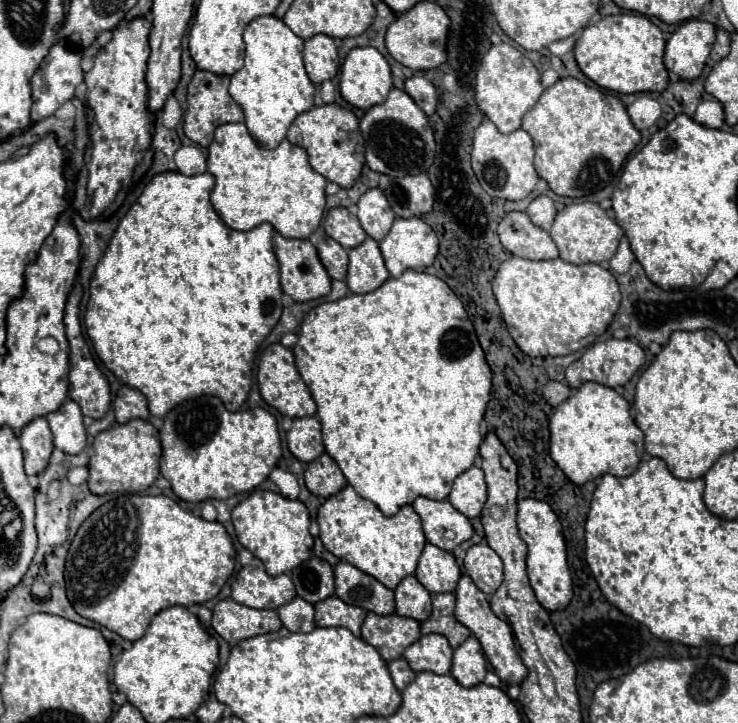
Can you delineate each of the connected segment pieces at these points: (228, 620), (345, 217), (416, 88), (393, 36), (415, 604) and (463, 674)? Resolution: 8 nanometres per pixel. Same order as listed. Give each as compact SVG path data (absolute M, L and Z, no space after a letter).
M234 599L218 601L212 611L212 629L228 643L236 645L242 639L272 633L282 629L282 621L276 611L252 609L236 603Z
M346 207L330 209L324 219L324 229L326 229L328 237L338 241L346 249L354 249L354 247L362 245L364 239L368 237L364 233L364 229L360 227L356 215L352 215Z
M410 77L404 81L404 91L414 99L414 103L426 113L432 115L436 109L436 89L424 77Z
M422 1L414 5L408 13L400 15L386 31L386 47L388 53L414 71L428 71L446 61L446 35L448 35L450 19L446 11L434 1Z
M414 575L400 581L400 585L394 589L396 595L396 613L402 617L416 619L424 623L430 617L432 611L432 597L430 593L418 583Z
M470 635L454 651L450 673L462 687L474 687L484 681L486 659L484 659L484 651L480 647L480 641L474 635Z

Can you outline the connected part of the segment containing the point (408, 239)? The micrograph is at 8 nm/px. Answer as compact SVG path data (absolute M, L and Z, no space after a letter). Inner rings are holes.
M418 217L396 219L386 239L380 241L380 251L390 277L400 277L406 269L422 271L434 263L438 237Z

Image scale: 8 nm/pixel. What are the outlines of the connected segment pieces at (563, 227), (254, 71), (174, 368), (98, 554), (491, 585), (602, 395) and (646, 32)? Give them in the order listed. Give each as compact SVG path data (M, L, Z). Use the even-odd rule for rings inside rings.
M590 201L566 205L556 215L552 229L550 229L550 237L554 239L554 243L560 251L560 259L574 263L574 265L584 265L584 263L606 265L610 261L610 257L616 253L622 235L624 235L624 231L620 229L620 225L600 205L590 203Z
M266 15L244 29L244 67L230 77L230 97L242 107L246 127L264 149L274 149L286 137L292 121L314 107L314 85L302 63L304 41L280 19Z
M168 171L168 173L156 175L146 185L142 195L138 197L138 201L130 207L130 211L118 223L118 229L114 231L110 245L108 245L104 257L100 259L100 263L96 265L96 271L90 279L90 301L88 301L88 307L84 313L84 325L86 325L88 337L94 345L94 351L102 359L102 363L108 371L112 371L126 385L138 389L148 399L148 409L154 417L164 417L170 409L174 409L182 401L196 399L202 395L214 395L214 397L222 399L222 403L228 411L238 411L242 407L242 403L246 401L250 385L252 385L252 363L255 363L260 343L274 329L274 325L278 323L280 313L282 313L282 289L280 289L280 281L278 281L280 271L278 271L278 261L276 261L274 249L272 249L274 229L270 227L270 223L262 223L260 227L246 231L246 233L228 229L222 223L222 219L216 215L216 211L210 203L212 187L214 187L214 177L210 173L186 177L182 173ZM126 231L140 231L142 237L130 235Z
M120 495L90 515L78 529L66 557L66 593L74 611L118 633L126 641L138 641L152 617L172 605L198 605L214 599L234 571L234 547L226 529L216 521L196 517L166 495Z
M478 543L466 551L464 567L476 587L486 595L492 595L504 579L502 559L486 543Z
M584 383L554 409L550 417L550 457L574 485L584 485L606 473L628 477L644 455L644 435L630 417L622 395L598 383Z
M624 13L608 15L588 25L576 41L574 55L582 73L598 87L614 93L660 93L668 87L664 67L664 37L660 29L644 15Z

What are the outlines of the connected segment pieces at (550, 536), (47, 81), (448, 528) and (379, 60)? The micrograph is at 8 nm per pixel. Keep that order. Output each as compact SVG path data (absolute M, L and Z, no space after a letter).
M536 499L518 501L518 531L528 547L526 557L527 575L536 593L538 603L546 611L566 609L573 597L573 581L566 563L566 543L562 537L562 525L548 503Z
M58 41L50 53L44 57L44 61L40 63L38 71L34 73L34 77L30 79L32 85L32 121L38 123L50 115L54 115L54 111L64 105L66 101L70 101L74 97L74 89L76 85L80 85L84 81L84 73L80 69L80 53L68 49L68 45L64 41Z
M418 497L412 503L414 511L422 519L422 529L426 541L452 553L460 543L468 541L474 535L474 529L462 513L458 513L450 501L434 501L426 497Z
M356 47L340 69L340 95L358 109L370 109L386 101L392 89L388 61L374 47Z

